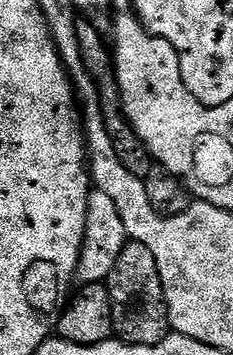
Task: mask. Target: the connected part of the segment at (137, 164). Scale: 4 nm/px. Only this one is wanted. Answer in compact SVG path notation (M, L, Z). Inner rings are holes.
M78 17L77 31L79 32L79 56L83 56L83 64L91 76L91 80L97 85L97 91L101 97L101 107L103 108L103 120L106 122L107 133L111 136L111 142L115 146L116 155L122 161L123 167L127 168L132 175L145 179L155 168L153 158L147 152L143 140L135 132L135 128L127 120L123 100L121 99L121 89L117 83L117 64L114 51L107 43L106 35L95 28L95 24L88 18Z

